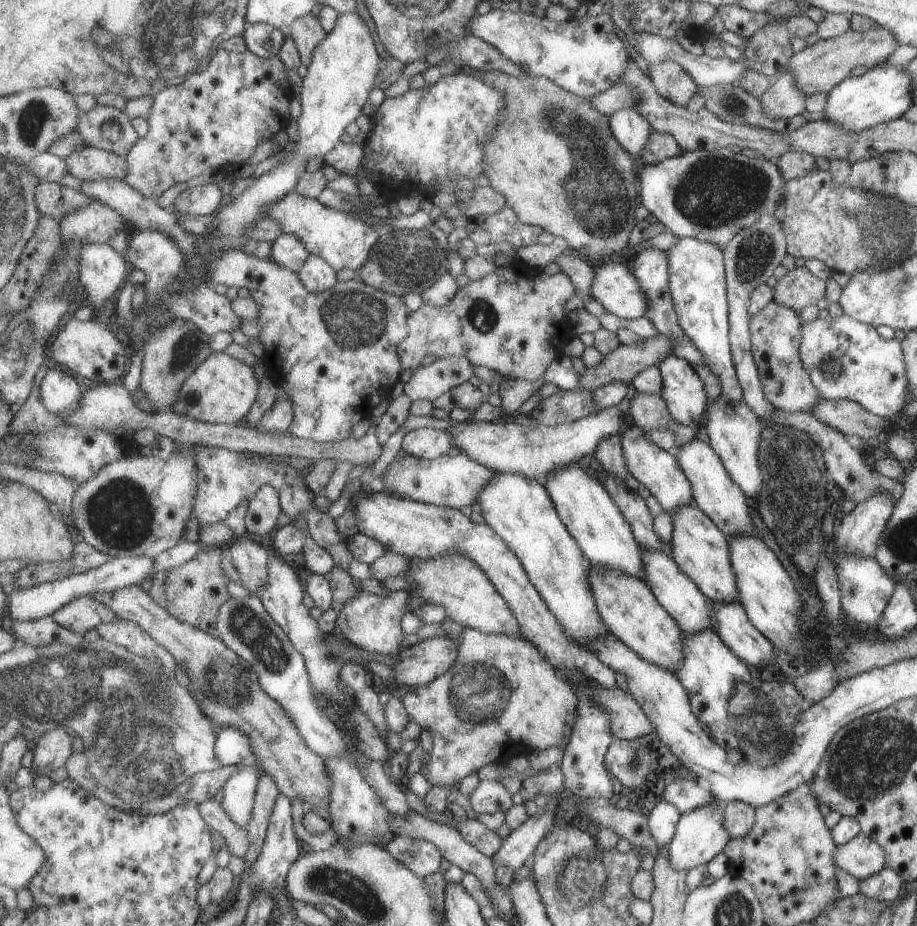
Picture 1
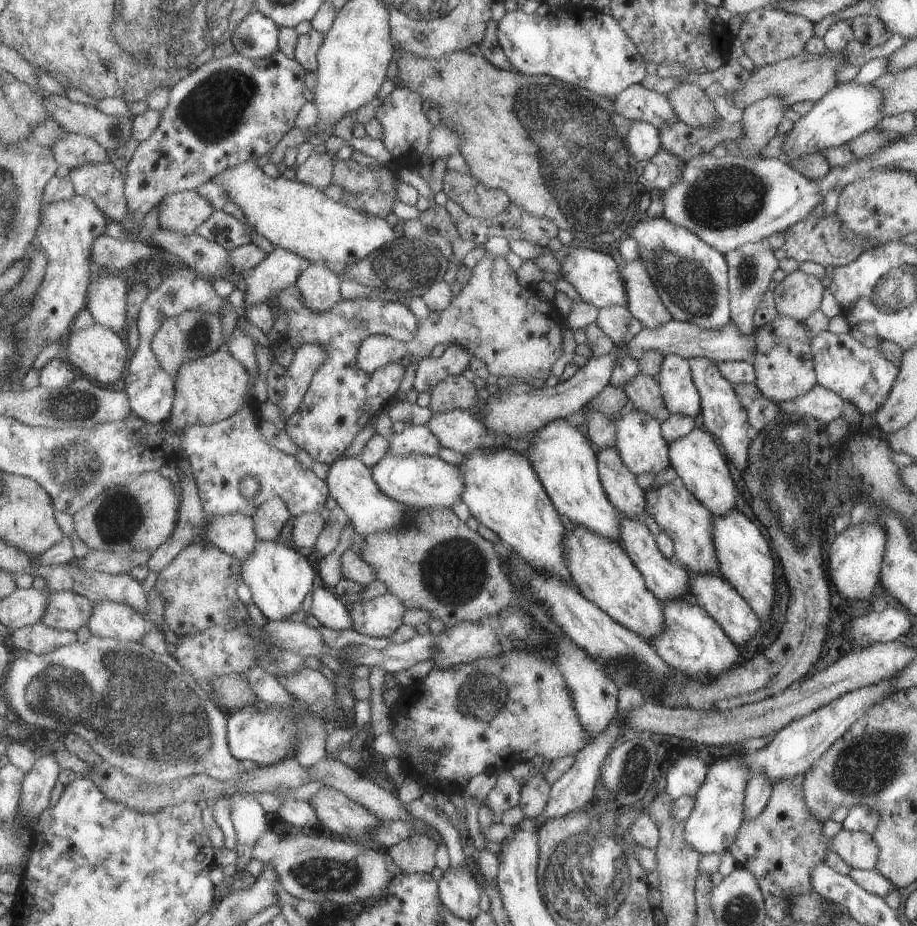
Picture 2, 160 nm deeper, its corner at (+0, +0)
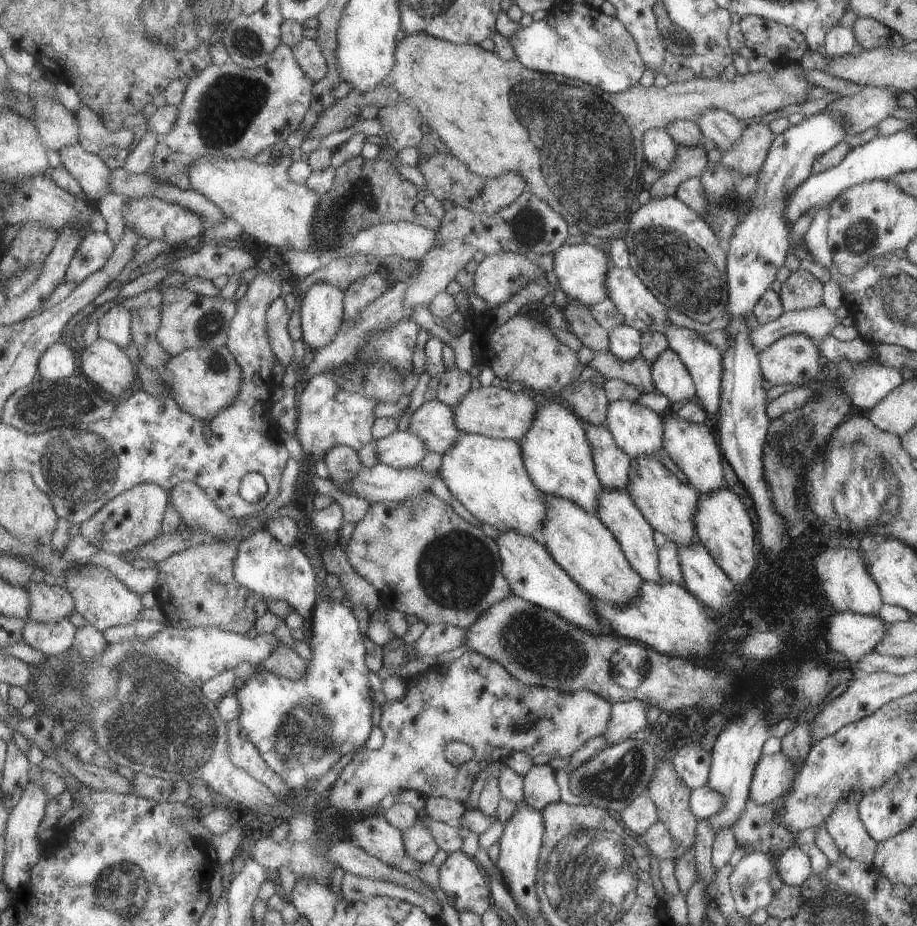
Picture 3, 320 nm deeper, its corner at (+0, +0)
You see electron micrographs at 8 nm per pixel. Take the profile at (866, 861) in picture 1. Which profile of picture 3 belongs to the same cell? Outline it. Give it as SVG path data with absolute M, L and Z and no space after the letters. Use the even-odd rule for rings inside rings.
M851 797L840 802L824 825L844 856L872 864L877 852L877 841L866 830L858 805L852 802Z

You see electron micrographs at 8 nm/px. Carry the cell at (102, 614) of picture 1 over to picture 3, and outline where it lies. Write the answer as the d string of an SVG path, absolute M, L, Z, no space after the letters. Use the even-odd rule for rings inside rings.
M41 581L30 582L27 587L32 599L30 618L34 620L55 623L77 610L76 599L66 586L50 586Z

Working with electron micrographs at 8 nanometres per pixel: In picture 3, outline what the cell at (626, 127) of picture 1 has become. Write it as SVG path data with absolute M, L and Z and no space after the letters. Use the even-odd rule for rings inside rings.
M648 129L643 136L643 149L648 166L666 174L675 161L677 143L666 129Z

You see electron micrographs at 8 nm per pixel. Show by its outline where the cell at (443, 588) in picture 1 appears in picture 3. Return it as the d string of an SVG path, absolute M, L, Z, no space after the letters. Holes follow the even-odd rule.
M432 491L404 502L373 503L366 518L356 525L346 549L351 563L378 588L390 608L414 614L429 626L448 623L470 629L486 610L512 594L512 585L502 570L498 543Z

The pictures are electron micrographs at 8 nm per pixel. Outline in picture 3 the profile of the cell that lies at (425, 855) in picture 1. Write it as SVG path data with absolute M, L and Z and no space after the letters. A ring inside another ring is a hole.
M420 818L412 828L405 831L405 841L409 855L422 864L432 863L441 849L433 830Z

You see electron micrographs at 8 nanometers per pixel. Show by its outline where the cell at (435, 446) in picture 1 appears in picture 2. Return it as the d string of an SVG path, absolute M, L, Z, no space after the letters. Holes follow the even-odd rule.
M412 424L392 438L390 454L403 458L411 454L438 456L442 446L441 438L434 434L428 424Z

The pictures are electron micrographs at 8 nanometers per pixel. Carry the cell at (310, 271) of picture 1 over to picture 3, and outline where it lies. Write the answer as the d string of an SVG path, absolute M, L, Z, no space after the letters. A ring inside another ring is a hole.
M316 283L301 310L303 340L310 350L329 347L346 321L347 291L332 283Z

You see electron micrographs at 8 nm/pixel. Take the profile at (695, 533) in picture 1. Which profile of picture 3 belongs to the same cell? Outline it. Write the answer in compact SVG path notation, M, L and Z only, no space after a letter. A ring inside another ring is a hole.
M660 455L632 459L628 478L626 491L653 525L654 530L662 532L668 540L678 546L696 541L694 518L698 508L698 494L691 484L683 484L674 473L664 467Z

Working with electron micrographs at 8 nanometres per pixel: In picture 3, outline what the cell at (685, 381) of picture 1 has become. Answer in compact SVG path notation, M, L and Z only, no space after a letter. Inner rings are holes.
M666 349L652 362L652 371L656 392L666 395L671 404L697 395L693 375L674 349Z

